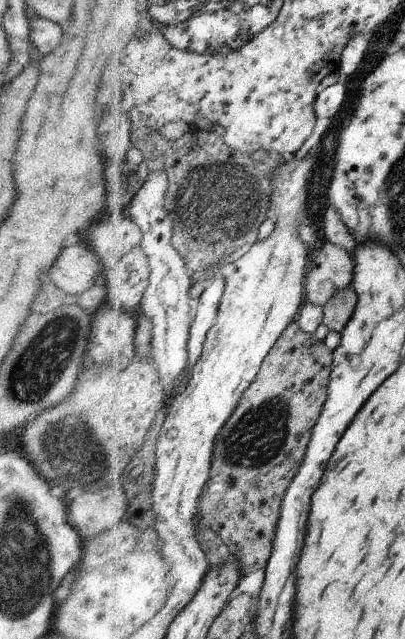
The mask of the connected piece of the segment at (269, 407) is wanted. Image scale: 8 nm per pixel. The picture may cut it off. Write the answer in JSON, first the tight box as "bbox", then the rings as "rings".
{"bbox":[201,320,334,575],"rings":[[[298,320],[293,321],[270,356],[267,356],[257,380],[241,398],[241,404],[219,435],[211,480],[201,500],[201,514],[205,520],[209,520],[211,528],[220,535],[231,554],[241,560],[245,575],[267,569],[270,564],[282,506],[295,478],[301,472],[315,426],[326,409],[334,368],[334,350],[327,346],[326,340],[319,340],[315,334],[304,331]]]}

